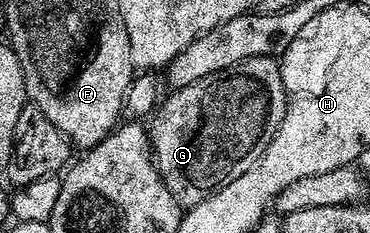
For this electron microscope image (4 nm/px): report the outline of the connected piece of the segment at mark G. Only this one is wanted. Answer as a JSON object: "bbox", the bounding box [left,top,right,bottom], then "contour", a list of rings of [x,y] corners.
{"bbox":[148,56,285,206],"contour":[[[272,56],[247,58],[227,70],[207,74],[199,78],[199,82],[191,82],[191,86],[170,91],[160,101],[152,117],[153,128],[151,124],[148,133],[159,174],[178,204],[192,206],[203,202],[211,198],[211,194],[223,190],[223,186],[235,182],[239,174],[247,174],[247,170],[259,162],[267,146],[271,146],[271,138],[275,138],[283,122],[285,102],[281,66]]]}

